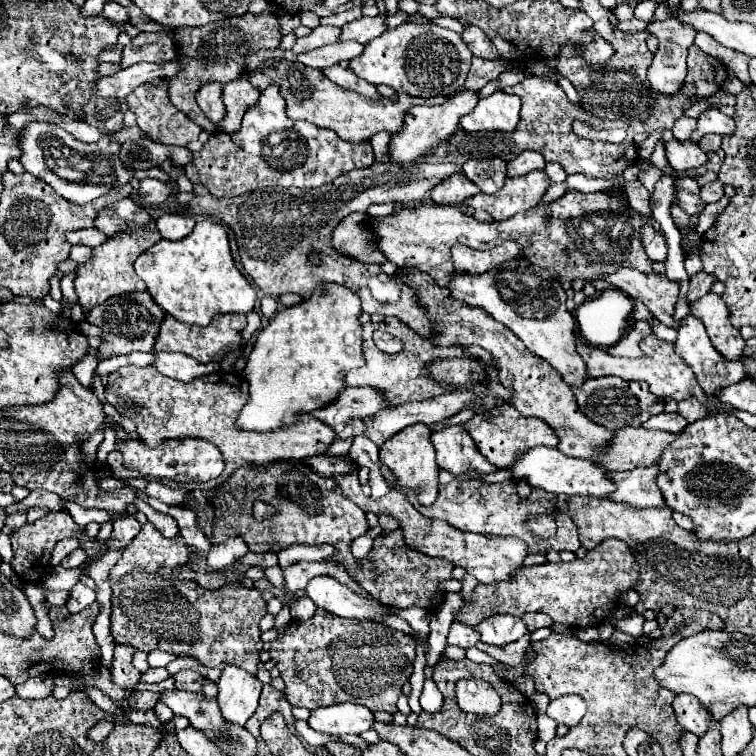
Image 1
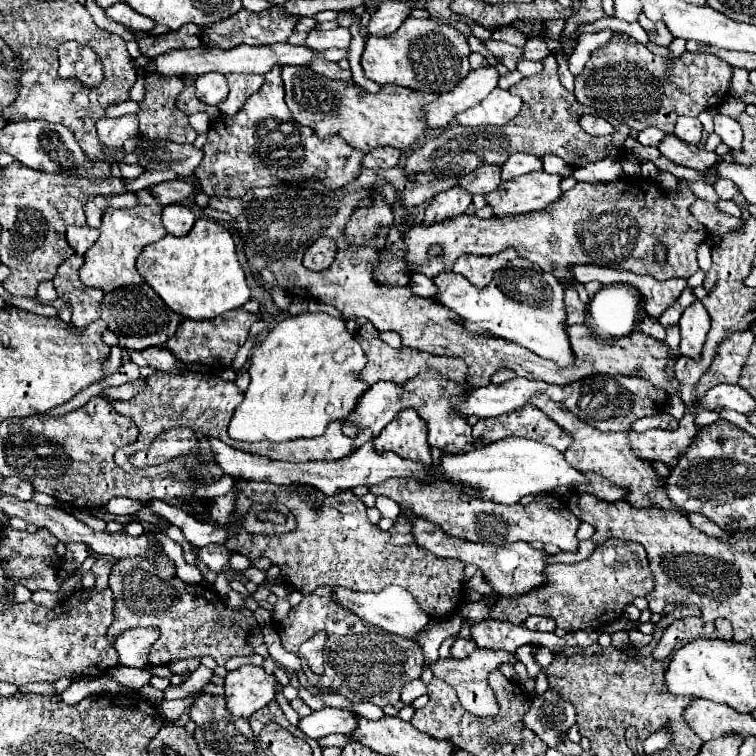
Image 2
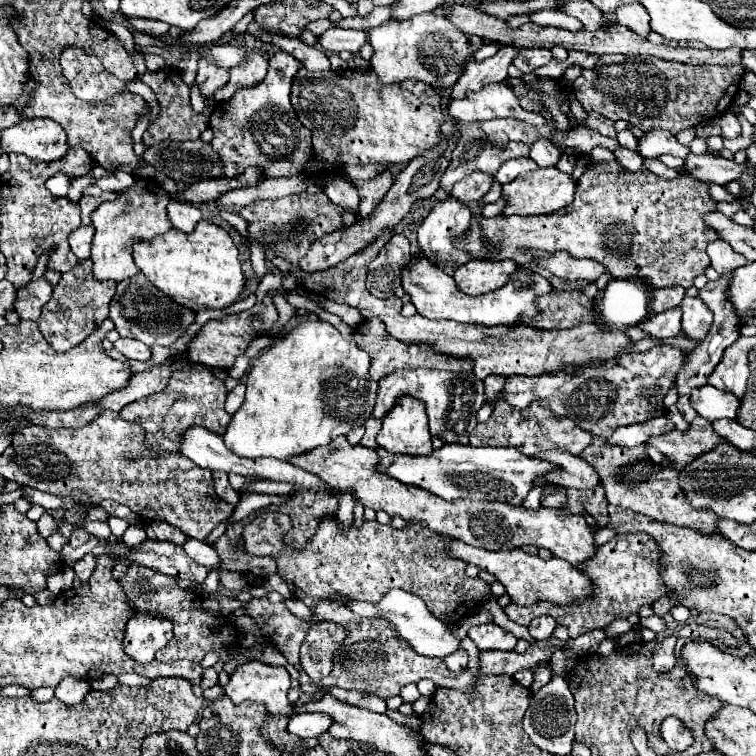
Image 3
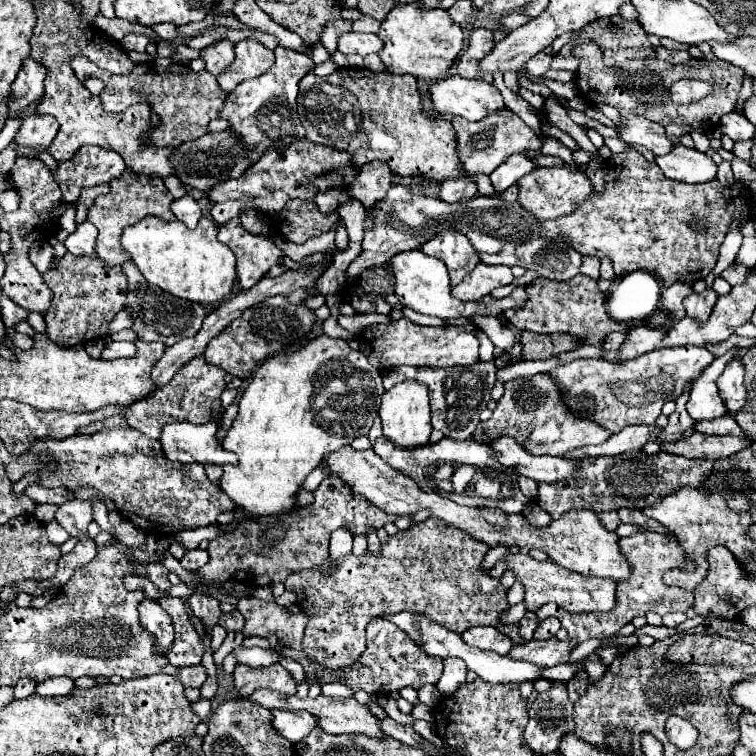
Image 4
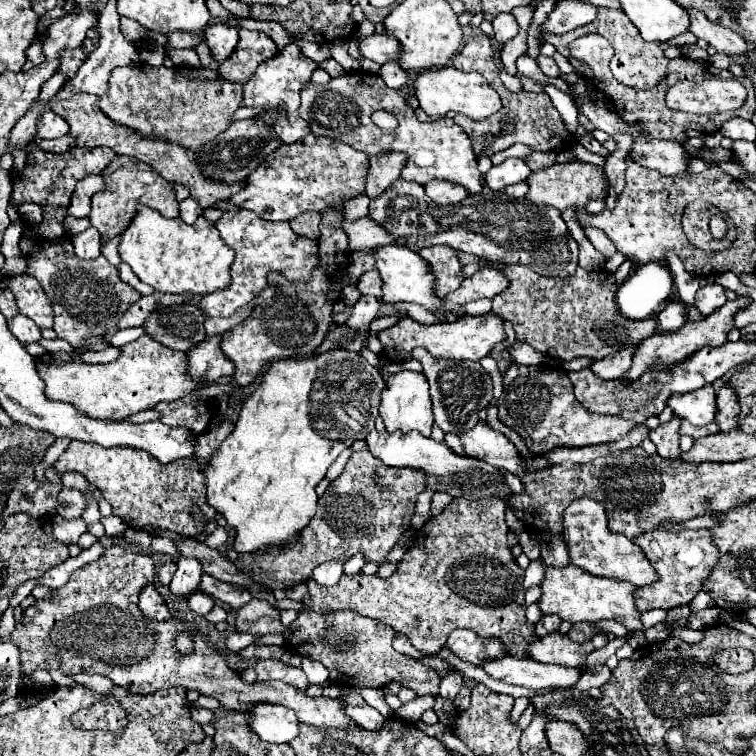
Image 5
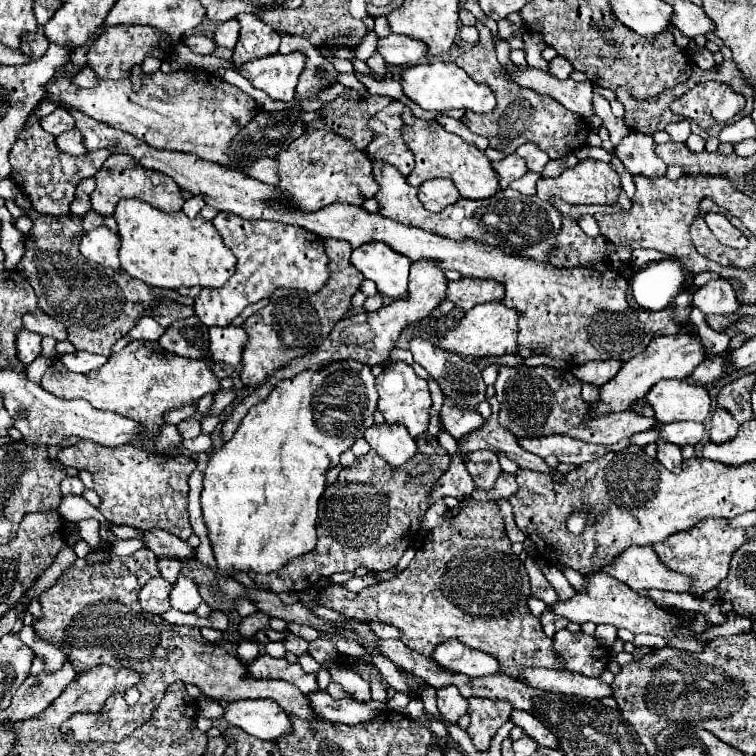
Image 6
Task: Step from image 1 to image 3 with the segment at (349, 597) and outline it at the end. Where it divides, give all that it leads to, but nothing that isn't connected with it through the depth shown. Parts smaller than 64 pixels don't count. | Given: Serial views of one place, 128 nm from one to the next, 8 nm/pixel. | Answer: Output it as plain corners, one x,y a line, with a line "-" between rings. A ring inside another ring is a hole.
390,588
382,600
376,604
380,610
380,616
384,620
388,620
388,624
422,656
436,656
436,658
444,658
448,654
452,654
454,650
460,648
460,642
452,636
450,626
446,626
444,622
440,622
428,608
426,604
416,596
410,594
402,588

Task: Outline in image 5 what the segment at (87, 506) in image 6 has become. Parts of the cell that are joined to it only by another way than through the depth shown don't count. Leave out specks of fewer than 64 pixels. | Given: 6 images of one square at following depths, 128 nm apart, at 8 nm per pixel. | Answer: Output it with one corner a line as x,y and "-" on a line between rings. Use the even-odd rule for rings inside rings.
114,515
109,516
108,518
101,518
101,523
104,526
106,535
109,537
118,536
118,534
124,532
124,530
128,527
121,518

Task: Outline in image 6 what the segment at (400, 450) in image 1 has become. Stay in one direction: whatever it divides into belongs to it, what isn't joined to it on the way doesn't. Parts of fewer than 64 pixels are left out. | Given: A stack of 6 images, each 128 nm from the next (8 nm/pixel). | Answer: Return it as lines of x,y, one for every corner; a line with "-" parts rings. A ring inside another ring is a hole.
394,362
390,364
378,378
376,378
376,386
378,386
378,410
384,414
388,424
402,424
408,428
410,436
418,438
428,430
428,420
430,420
430,390
428,390
428,382
424,378
420,378
412,366
408,366
406,362

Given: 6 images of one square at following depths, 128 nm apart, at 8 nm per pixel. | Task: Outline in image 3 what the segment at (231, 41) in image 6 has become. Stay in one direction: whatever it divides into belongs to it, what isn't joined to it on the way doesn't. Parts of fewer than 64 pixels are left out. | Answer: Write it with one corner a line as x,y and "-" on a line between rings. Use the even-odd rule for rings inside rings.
198,62
196,84
198,84
200,94
204,98
212,98
216,94
216,90
220,90
228,84
228,72
224,72
224,68
216,68
214,64
200,64

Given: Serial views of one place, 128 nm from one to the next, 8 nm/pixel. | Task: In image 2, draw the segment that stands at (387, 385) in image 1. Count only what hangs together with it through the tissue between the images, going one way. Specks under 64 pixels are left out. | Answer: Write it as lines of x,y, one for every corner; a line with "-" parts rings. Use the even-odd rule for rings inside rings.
368,322
364,326
360,326
358,332
354,332
358,344
362,346
366,358
368,358
368,364
364,366
364,370
360,372
360,380
362,382
368,382
368,384
376,384
380,380
390,380
398,386
404,386
408,380
416,378
420,372
426,372
426,370
436,370
438,368
438,356
432,356
428,352
420,352
416,348
392,348
388,344
384,344
380,338
378,338
378,330

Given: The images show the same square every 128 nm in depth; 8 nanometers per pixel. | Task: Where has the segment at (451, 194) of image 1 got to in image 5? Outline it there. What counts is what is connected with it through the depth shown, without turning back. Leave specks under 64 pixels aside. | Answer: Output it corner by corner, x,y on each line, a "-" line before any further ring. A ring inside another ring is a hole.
440,244
440,246
424,248
418,254
424,260
428,260
430,268
436,272
436,278
438,278
436,292
440,292
440,296
448,296
462,284
464,264
460,262
456,248
452,248
448,244

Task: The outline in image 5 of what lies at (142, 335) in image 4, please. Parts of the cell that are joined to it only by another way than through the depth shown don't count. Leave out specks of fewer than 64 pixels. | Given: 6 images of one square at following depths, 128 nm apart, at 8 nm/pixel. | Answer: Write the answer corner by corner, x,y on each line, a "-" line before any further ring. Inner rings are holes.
116,236
116,238
112,238
108,244
104,244
104,248
102,248
102,256
106,256
106,260
108,260
110,264
120,264
120,262
122,262
122,258
120,258
120,254
118,254
118,244
120,244
120,238
-
182,302
174,306
158,306
142,326
156,342
172,350
188,352
204,340
204,320
206,316
200,312
200,306

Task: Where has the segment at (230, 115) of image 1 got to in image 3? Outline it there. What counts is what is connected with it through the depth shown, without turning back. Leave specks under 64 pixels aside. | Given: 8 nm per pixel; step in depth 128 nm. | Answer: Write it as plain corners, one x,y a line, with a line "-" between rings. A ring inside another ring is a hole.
248,56
248,60
244,64
240,64
240,68
232,68
226,88
216,92
214,100
218,104
222,104
222,102
230,100
238,90
260,84
266,76
266,68
268,68
268,60
260,60
260,56

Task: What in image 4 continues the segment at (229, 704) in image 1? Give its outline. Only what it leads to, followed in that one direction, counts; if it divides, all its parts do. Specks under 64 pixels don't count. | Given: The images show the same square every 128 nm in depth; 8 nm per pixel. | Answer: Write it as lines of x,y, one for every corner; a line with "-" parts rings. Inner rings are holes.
238,664
232,678
238,696
250,696
254,690
260,688
270,688
286,698
296,694
296,682
292,674
280,664
274,664
270,668
250,668
246,664

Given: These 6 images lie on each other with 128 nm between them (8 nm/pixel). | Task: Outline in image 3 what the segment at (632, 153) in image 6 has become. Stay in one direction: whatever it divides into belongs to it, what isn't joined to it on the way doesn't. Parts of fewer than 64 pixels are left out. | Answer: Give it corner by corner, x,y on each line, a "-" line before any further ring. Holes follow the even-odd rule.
690,154
688,160
684,160
684,168
698,180
702,182
716,182
716,184
726,184
732,180
738,180
740,174
746,172
748,164
736,164
734,160
718,158
712,154

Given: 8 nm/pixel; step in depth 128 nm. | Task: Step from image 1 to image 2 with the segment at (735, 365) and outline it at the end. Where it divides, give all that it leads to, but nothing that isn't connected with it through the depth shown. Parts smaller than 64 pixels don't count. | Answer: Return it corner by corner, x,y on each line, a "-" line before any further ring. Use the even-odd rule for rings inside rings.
700,300
684,310
678,326
680,326
680,334
682,334
680,354
690,360
700,360
702,346
704,346
706,334
710,330
710,316

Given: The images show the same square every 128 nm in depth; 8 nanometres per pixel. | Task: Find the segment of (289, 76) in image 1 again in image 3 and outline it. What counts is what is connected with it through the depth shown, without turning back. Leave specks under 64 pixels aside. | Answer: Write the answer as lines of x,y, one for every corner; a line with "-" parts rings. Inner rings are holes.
300,68
292,80
292,106
298,114
298,120
312,132
314,154
318,160
332,164
368,164
368,162
392,162
404,164
414,156
422,154
426,148
436,146
440,140
440,126
444,122
442,114
444,92
418,82
406,80
398,84
380,84
376,74
342,70
342,72
308,72

